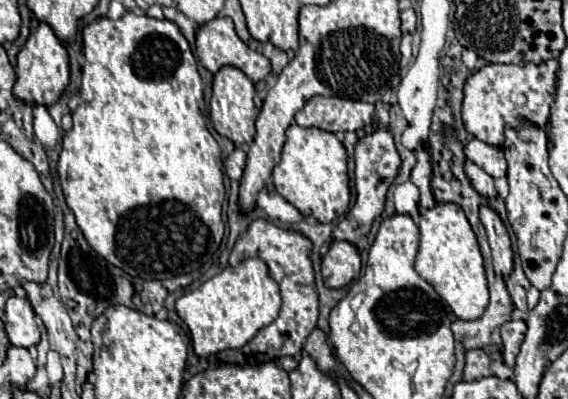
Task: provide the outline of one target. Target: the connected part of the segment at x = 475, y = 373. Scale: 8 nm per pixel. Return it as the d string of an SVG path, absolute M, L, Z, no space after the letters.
M472 350L466 356L466 368L464 368L464 380L472 382L484 376L492 376L490 370L490 358L484 350Z

